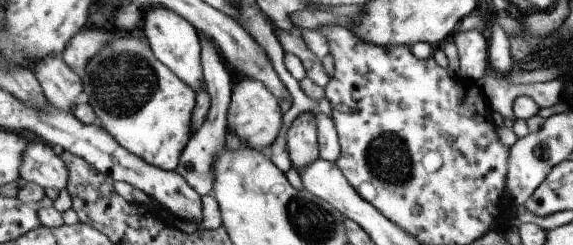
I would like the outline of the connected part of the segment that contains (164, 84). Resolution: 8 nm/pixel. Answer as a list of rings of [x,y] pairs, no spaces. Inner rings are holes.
[[[141,33],[112,41],[88,63],[82,76],[84,99],[94,107],[101,125],[130,153],[160,169],[174,171],[193,138],[197,93],[140,38]]]

